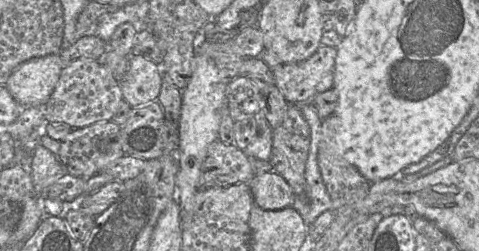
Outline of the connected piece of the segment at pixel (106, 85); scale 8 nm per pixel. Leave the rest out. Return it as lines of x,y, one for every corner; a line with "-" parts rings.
78,58
65,63
59,80
45,105
44,116
49,123
64,122
73,129
84,128
97,122
112,120
122,100
119,81
102,61

